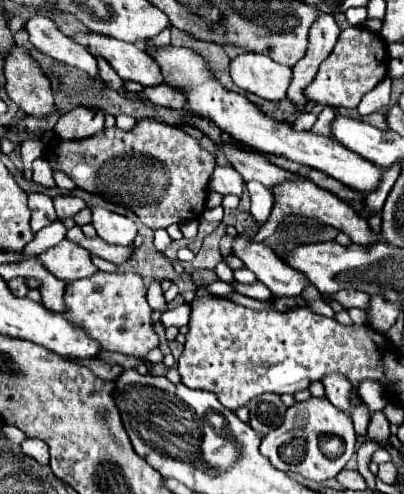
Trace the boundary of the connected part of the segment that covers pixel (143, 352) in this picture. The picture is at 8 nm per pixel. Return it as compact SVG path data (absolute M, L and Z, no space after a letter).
M98 271L92 277L84 277L66 285L66 311L62 315L66 317L66 321L82 327L94 341L98 341L100 349L144 359L152 349L160 345L152 321L154 311L146 301L146 291L146 281L138 273Z

